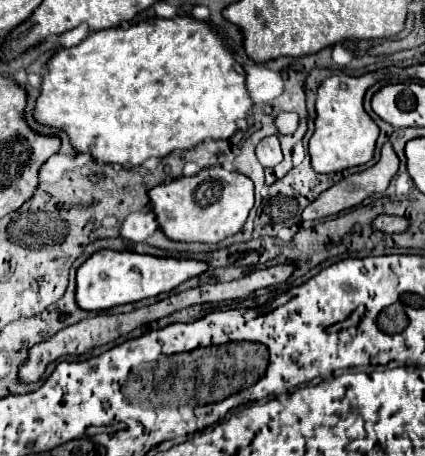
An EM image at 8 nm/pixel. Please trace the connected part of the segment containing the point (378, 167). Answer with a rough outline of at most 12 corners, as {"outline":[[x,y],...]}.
{"outline":[[392,144],[372,168],[334,184],[302,212],[334,216],[382,194],[398,172]]}

